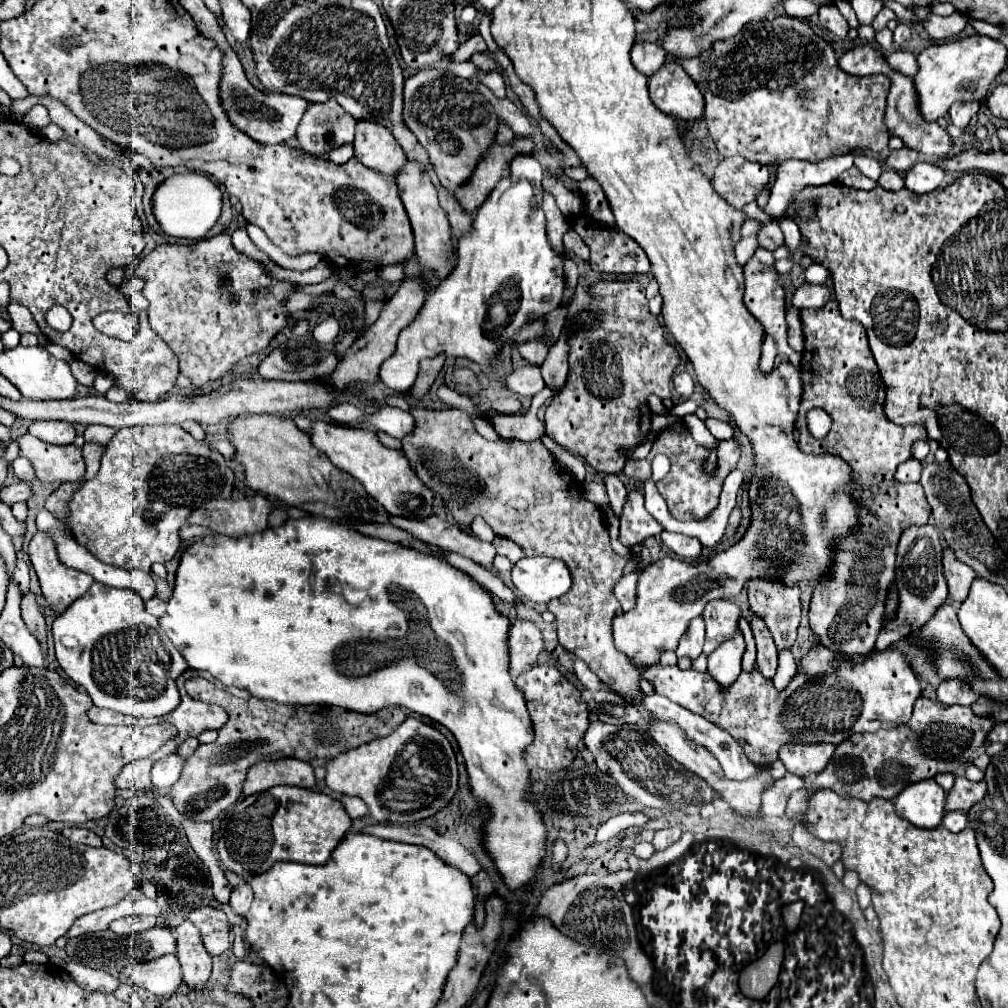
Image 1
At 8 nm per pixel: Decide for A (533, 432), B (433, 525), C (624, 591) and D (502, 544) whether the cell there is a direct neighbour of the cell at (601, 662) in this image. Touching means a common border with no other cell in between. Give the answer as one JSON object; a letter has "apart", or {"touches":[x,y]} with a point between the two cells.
{"A":{"touches":[525,442]},"B":{"touches":[456,523]},"C":{"touches":[614,594]},"D":{"touches":[513,541]}}

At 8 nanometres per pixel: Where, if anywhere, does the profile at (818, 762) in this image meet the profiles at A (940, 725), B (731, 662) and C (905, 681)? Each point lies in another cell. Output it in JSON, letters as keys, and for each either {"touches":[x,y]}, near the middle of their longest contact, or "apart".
{"A":{"touches":[826,764]},"B":"apart","C":{"touches":[820,742]}}

